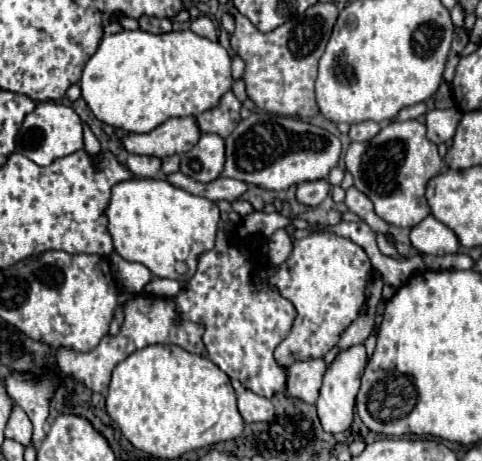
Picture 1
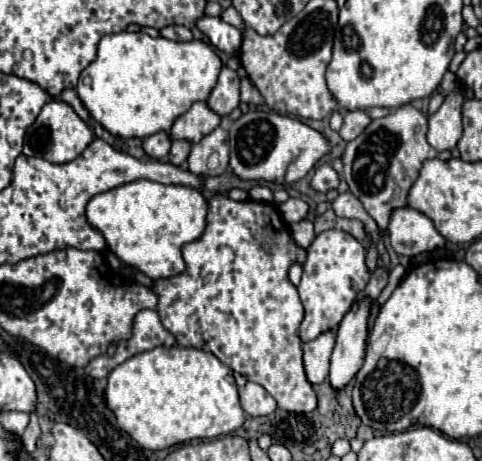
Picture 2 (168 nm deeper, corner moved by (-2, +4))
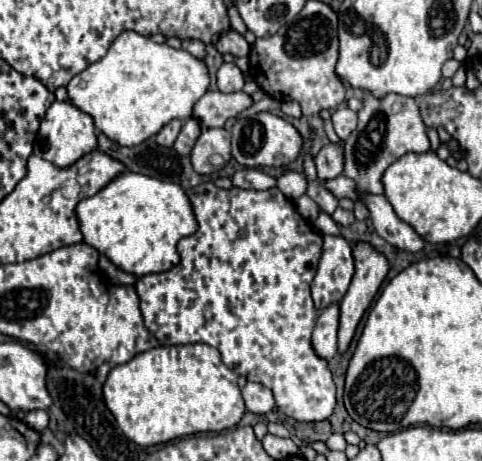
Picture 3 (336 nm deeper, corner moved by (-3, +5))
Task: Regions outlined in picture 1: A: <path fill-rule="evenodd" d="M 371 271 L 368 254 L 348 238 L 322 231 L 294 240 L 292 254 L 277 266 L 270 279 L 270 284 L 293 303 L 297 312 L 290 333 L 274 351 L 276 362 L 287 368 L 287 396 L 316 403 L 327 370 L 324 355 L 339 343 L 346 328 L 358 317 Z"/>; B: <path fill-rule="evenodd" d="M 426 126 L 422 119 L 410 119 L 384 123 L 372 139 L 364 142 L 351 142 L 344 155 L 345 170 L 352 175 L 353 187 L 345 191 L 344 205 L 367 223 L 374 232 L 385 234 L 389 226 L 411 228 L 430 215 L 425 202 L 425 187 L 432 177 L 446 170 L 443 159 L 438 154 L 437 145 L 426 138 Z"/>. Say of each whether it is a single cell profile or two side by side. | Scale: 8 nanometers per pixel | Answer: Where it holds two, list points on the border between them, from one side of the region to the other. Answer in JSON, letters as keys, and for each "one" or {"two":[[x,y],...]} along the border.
{"A":{"two":[[323,358],[308,356],[296,360],[286,367]]},"B":{"two":[[353,186],[371,202],[372,209],[389,225]]}}

